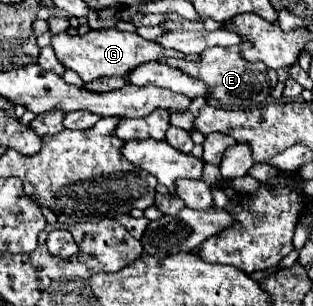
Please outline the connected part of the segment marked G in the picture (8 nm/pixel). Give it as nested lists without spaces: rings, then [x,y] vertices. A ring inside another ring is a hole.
[[[115,27],[111,29],[91,29],[87,35],[79,37],[69,37],[67,33],[55,35],[51,41],[55,55],[63,61],[63,65],[67,69],[73,69],[79,73],[79,77],[89,83],[101,77],[123,77],[127,79],[129,73],[149,61],[161,61],[167,59],[165,49],[157,43],[157,41],[147,41],[143,37],[139,37],[137,33],[125,33],[119,31]]]

